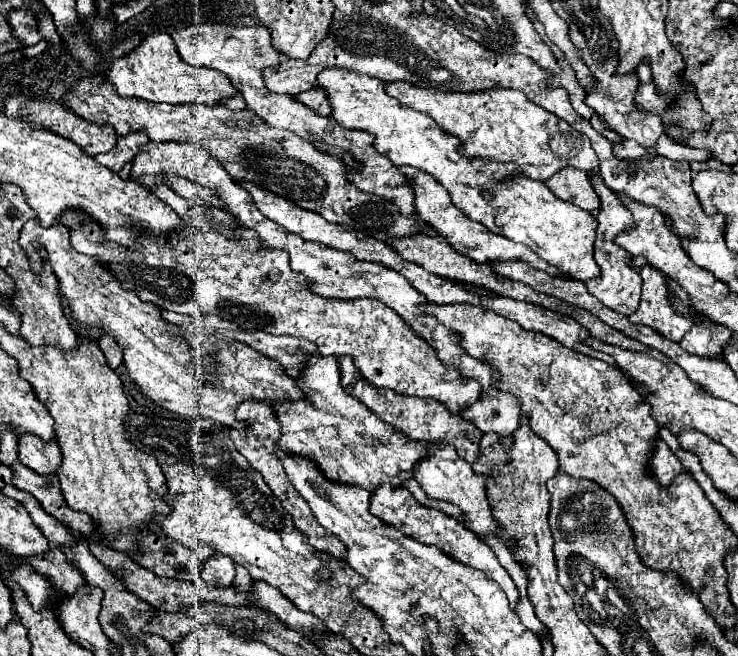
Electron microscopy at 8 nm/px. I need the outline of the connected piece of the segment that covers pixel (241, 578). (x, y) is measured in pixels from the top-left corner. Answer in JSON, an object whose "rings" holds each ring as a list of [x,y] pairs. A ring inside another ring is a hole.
{"rings":[[[236,565],[234,587],[236,587],[238,591],[246,591],[248,587],[252,587],[252,579],[248,579],[248,571],[244,571],[244,567],[240,567],[240,565]]]}

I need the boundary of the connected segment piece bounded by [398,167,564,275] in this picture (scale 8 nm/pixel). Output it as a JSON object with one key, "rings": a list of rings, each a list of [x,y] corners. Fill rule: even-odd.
{"rings":[[[398,167],[402,171],[404,177],[408,177],[412,181],[412,191],[416,195],[416,211],[418,215],[430,223],[434,229],[438,229],[446,241],[462,255],[478,261],[478,263],[490,263],[490,261],[506,261],[506,259],[522,259],[526,263],[530,263],[532,267],[546,271],[548,275],[564,275],[560,271],[556,271],[556,267],[544,263],[544,259],[540,259],[528,245],[524,243],[516,243],[512,239],[504,239],[504,235],[496,235],[492,231],[488,231],[486,227],[480,227],[480,223],[472,223],[472,219],[468,219],[462,211],[458,211],[452,201],[448,199],[448,191],[444,191],[444,187],[440,187],[440,183],[436,183],[432,177],[426,177],[422,171],[416,171],[414,167]]]}

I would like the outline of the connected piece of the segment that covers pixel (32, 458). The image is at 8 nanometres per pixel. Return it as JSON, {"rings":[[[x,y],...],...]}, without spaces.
{"rings":[[[22,435],[20,439],[20,463],[40,475],[54,475],[60,469],[62,453],[58,443],[44,443],[36,435]]]}

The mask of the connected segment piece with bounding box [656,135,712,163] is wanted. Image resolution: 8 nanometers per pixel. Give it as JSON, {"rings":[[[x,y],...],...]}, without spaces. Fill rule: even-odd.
{"rings":[[[662,135],[658,141],[656,141],[656,153],[658,155],[664,155],[668,159],[674,159],[674,161],[708,161],[712,155],[706,153],[704,149],[692,149],[692,147],[684,147],[680,143],[674,143],[670,141],[666,135]]]}

